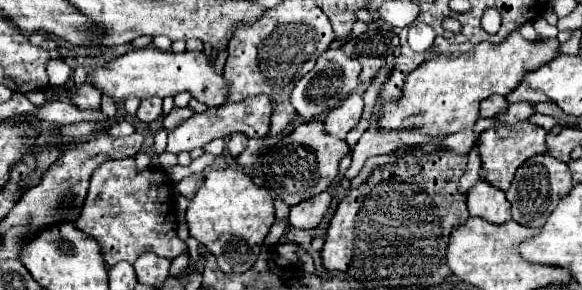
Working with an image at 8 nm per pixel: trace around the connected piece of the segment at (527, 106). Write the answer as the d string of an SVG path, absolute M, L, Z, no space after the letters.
M518 102L518 104L510 104L508 112L498 116L498 122L506 122L506 124L516 124L520 120L528 120L532 114L536 114L534 106L530 102Z

